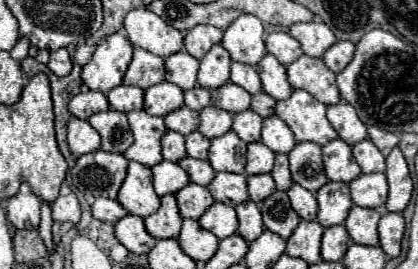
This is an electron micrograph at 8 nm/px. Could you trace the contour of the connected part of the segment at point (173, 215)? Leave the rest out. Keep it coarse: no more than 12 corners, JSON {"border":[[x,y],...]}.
{"border":[[164,195],[160,209],[146,217],[156,239],[178,237],[182,215],[174,195]]}

